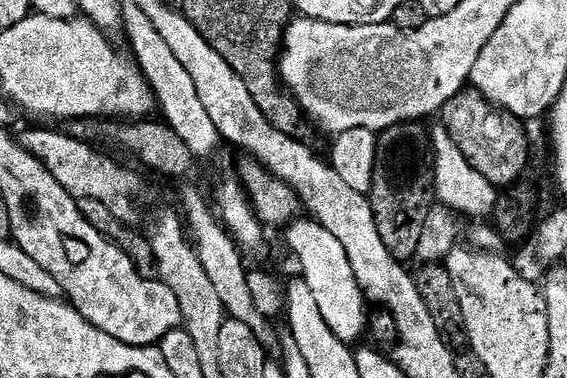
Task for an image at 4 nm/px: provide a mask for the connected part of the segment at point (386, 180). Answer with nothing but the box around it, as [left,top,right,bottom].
[368,122,436,262]

